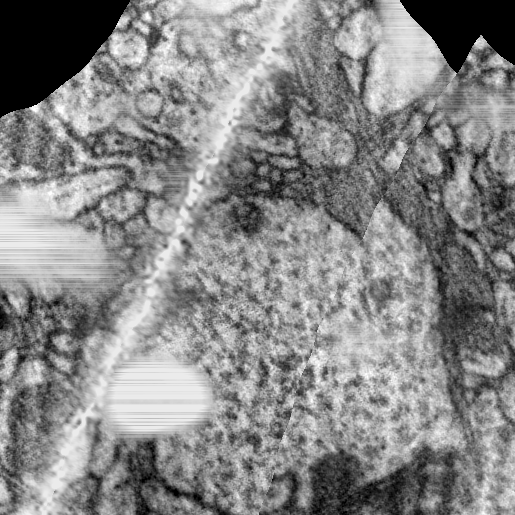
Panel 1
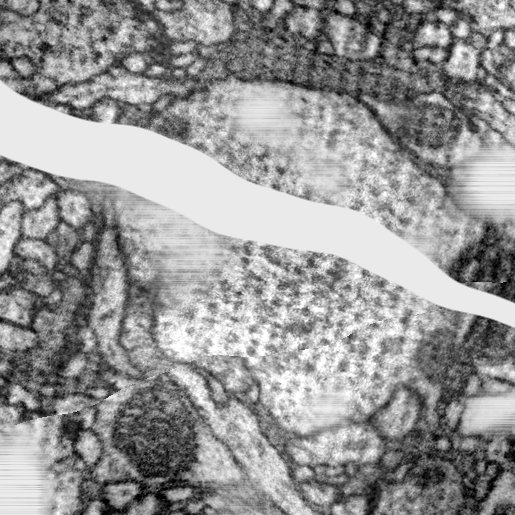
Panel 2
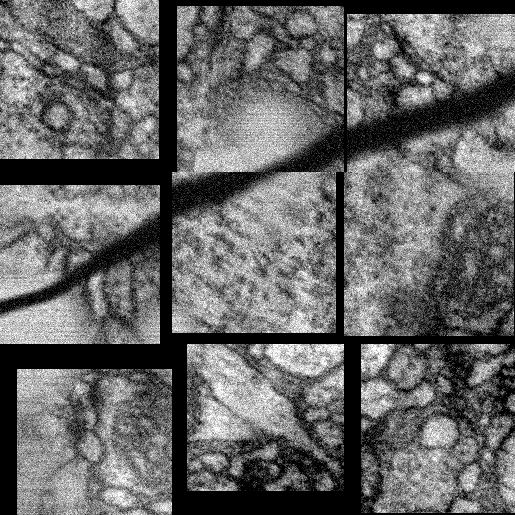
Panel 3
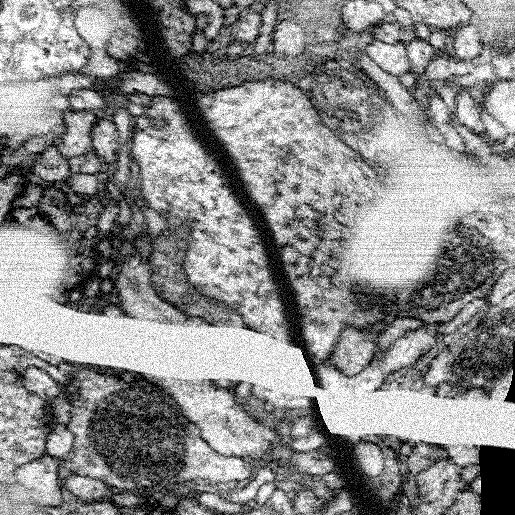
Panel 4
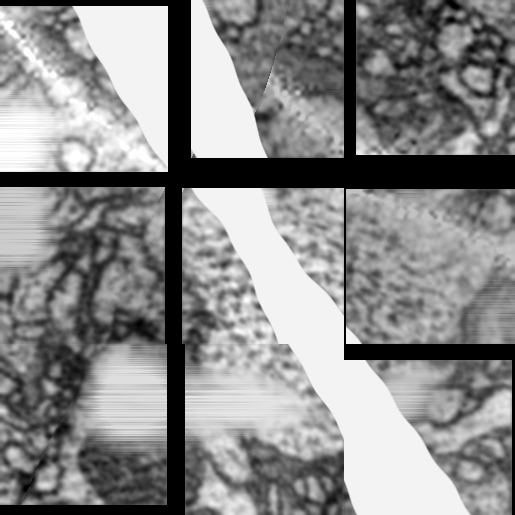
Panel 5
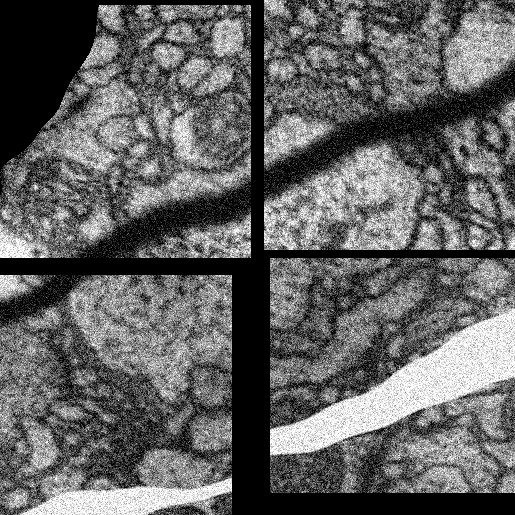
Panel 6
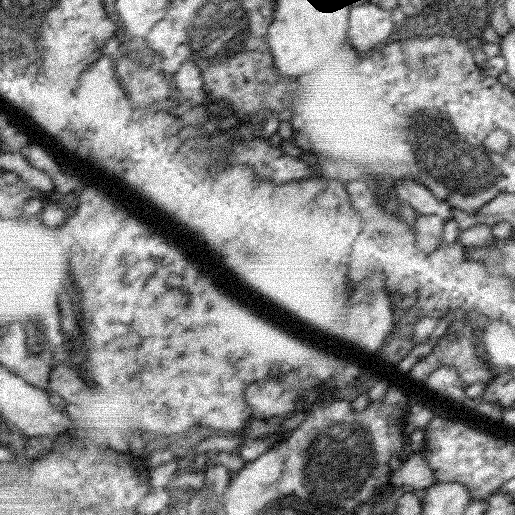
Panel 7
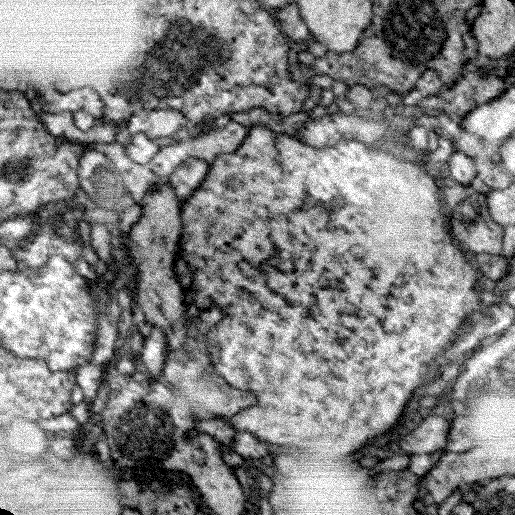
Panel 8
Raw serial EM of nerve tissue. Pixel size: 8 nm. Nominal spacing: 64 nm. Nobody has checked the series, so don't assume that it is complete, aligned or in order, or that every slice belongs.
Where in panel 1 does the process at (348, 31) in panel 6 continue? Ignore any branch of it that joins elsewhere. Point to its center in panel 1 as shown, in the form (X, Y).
(473, 136)

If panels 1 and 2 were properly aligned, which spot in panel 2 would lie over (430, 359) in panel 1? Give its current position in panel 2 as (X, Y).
(417, 180)

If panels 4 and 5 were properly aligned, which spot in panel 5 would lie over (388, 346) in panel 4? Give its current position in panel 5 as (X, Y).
(474, 408)

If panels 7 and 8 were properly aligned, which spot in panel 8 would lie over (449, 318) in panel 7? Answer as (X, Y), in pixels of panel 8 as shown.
(77, 221)

